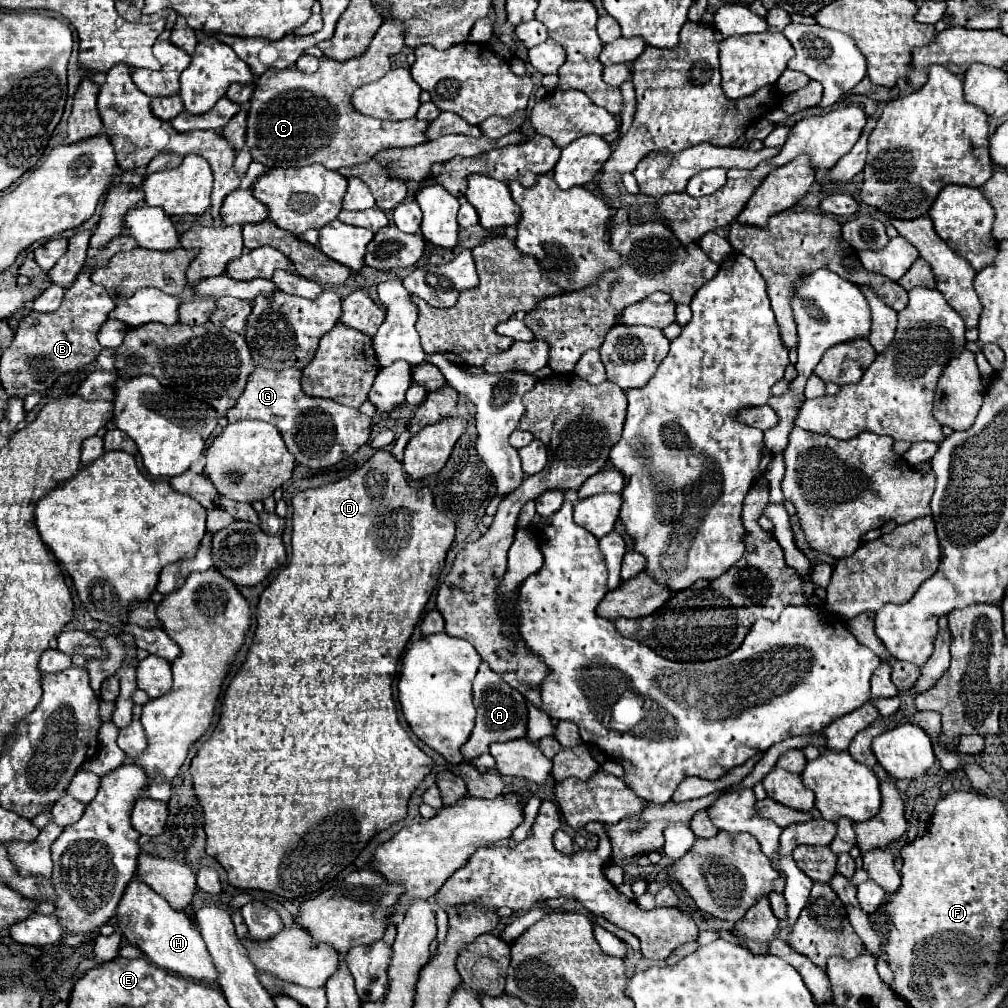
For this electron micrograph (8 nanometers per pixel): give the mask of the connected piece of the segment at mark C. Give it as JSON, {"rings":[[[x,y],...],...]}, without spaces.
{"rings":[[[385,22],[365,54],[357,58],[345,62],[323,58],[319,70],[313,74],[297,72],[293,66],[285,70],[267,70],[257,78],[247,114],[247,146],[253,160],[267,168],[299,168],[319,162],[329,170],[339,170],[369,162],[379,150],[425,144],[429,122],[419,118],[385,122],[359,114],[351,104],[355,88],[385,76],[391,70],[391,52],[401,52],[403,46],[403,26],[399,22]]]}

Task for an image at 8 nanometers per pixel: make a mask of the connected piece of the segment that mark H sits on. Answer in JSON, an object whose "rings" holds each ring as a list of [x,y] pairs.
{"rings":[[[137,876],[127,884],[127,890],[123,892],[117,908],[117,926],[133,946],[137,946],[153,964],[161,966],[163,970],[191,980],[211,984],[217,982],[217,970],[209,958],[199,930],[191,926],[191,920],[183,912],[175,912],[155,890],[137,880]]]}

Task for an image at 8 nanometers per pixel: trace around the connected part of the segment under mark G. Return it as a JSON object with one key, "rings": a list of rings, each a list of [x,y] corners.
{"rings":[[[255,368],[247,378],[247,388],[237,404],[225,414],[229,422],[263,420],[279,428],[295,462],[305,468],[327,468],[357,452],[371,434],[373,420],[359,414],[357,408],[341,406],[333,400],[311,398],[301,390],[301,370],[265,370]]]}

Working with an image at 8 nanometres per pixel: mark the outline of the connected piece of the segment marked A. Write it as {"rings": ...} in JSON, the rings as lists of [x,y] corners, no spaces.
{"rings":[[[481,662],[479,672],[473,680],[473,702],[477,708],[477,722],[469,736],[469,740],[461,746],[461,754],[467,760],[473,760],[489,750],[491,742],[505,742],[525,736],[525,722],[527,722],[527,706],[521,692],[511,688],[501,674],[493,672],[487,662]]]}

